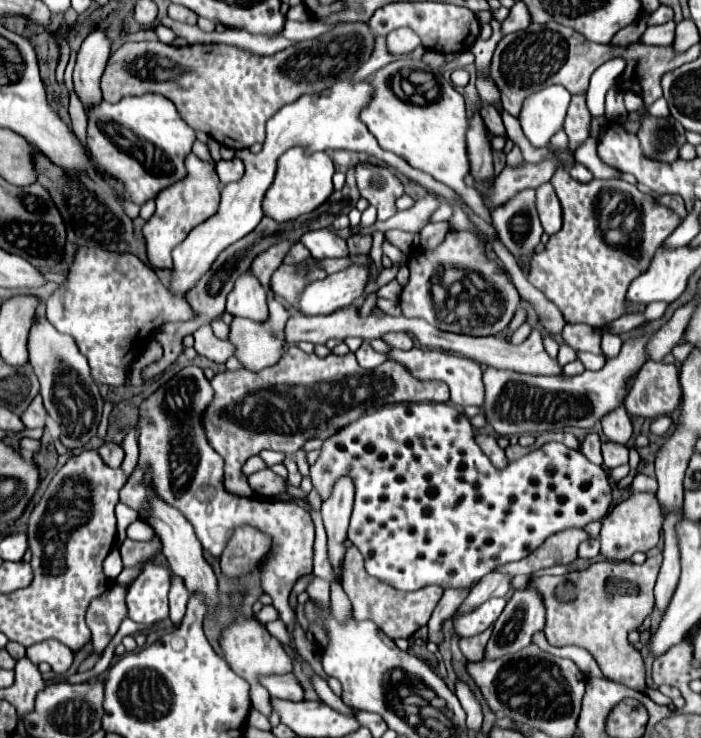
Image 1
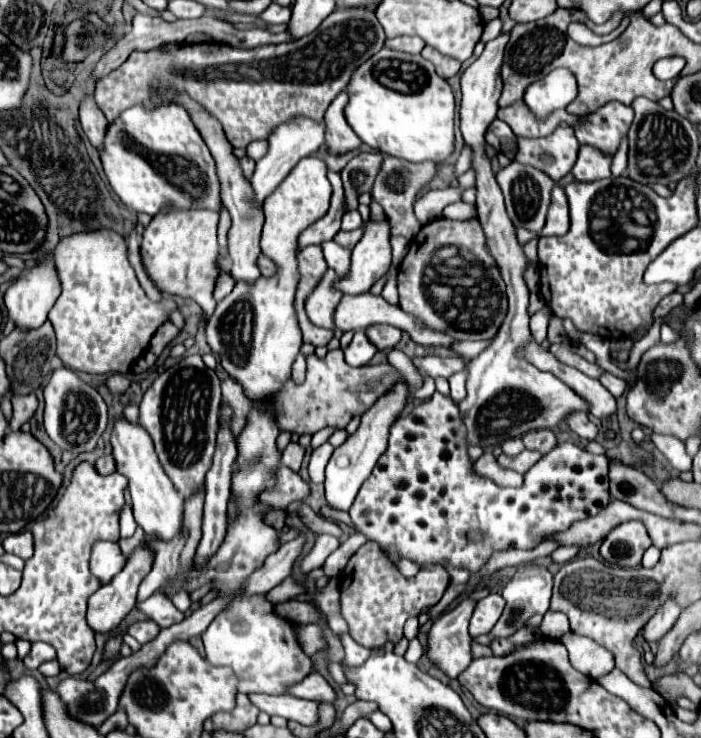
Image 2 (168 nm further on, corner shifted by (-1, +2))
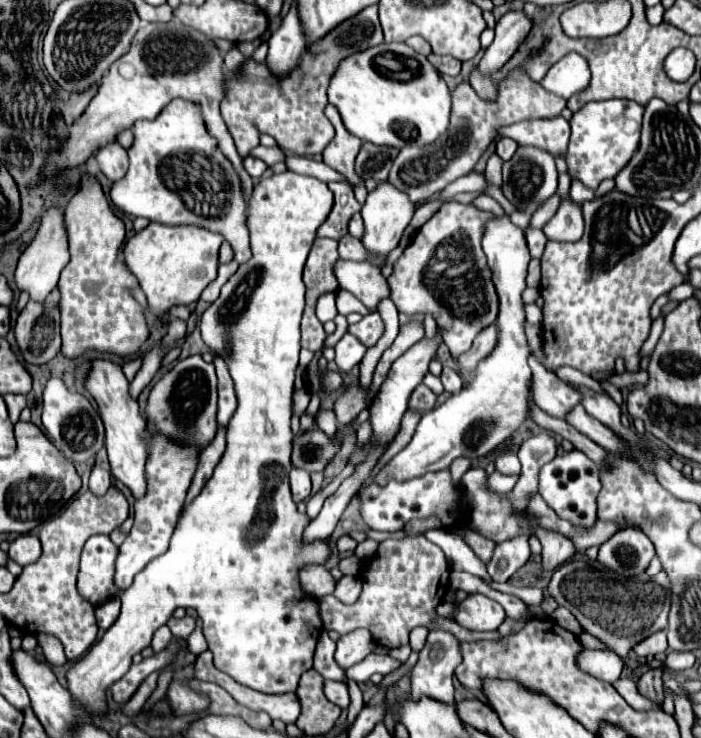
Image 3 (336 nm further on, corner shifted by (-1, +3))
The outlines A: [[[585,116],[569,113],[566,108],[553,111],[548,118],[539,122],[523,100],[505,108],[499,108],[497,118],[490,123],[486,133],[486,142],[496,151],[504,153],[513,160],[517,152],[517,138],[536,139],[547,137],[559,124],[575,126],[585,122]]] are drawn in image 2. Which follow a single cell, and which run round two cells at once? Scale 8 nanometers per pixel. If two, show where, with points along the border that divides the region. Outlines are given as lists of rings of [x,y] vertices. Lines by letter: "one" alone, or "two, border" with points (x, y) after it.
A: two, border (496, 118), (503, 120), (517, 137)

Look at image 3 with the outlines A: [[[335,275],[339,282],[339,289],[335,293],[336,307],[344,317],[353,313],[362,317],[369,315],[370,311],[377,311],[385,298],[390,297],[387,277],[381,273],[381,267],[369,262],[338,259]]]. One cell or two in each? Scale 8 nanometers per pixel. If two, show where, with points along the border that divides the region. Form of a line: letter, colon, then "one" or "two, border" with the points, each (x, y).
A: two, border (339, 289), (343, 288), (353, 293), (371, 310)

